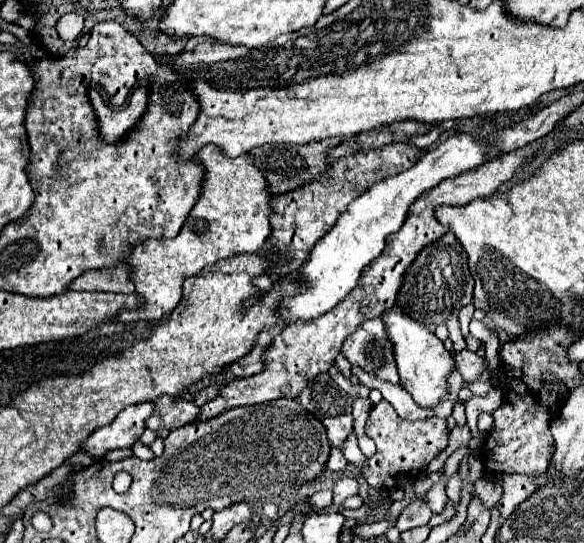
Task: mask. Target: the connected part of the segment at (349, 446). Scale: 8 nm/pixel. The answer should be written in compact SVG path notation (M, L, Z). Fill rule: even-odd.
M352 433L352 437L346 441L346 445L344 445L342 453L344 453L344 457L348 459L348 463L352 463L352 461L368 461L368 459L362 455L362 451L360 451L360 447L358 447L358 443L356 443L356 435L354 435L354 433Z

